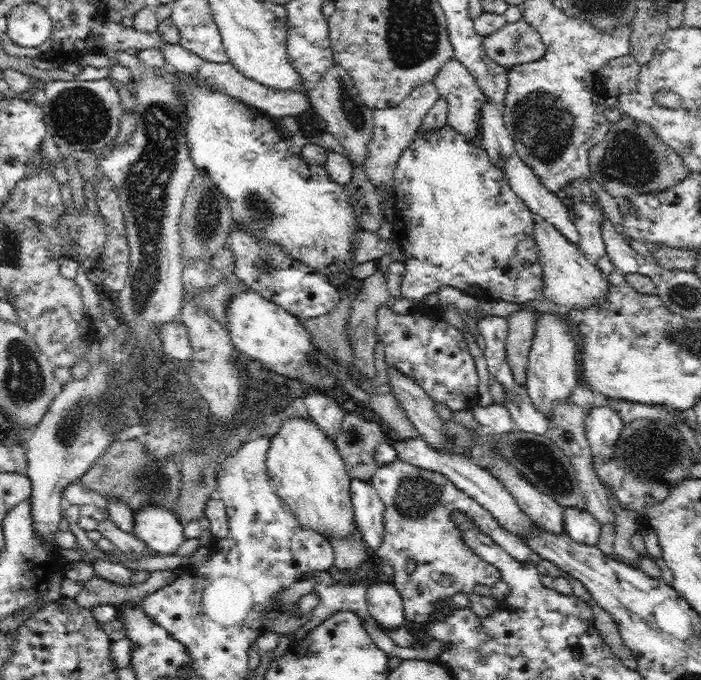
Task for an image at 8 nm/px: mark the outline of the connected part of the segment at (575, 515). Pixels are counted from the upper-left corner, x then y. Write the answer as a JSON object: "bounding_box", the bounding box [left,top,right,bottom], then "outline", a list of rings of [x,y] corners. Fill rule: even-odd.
{"bounding_box":[564,507,601,545],"outline":[[[564,507],[564,530],[566,534],[580,544],[596,545],[600,538],[601,522],[587,510]]]}

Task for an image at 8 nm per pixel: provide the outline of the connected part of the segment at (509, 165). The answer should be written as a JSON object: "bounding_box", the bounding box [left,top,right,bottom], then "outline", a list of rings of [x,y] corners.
{"bounding_box":[504,155,579,246],"outline":[[[517,155],[506,160],[504,174],[512,190],[536,217],[554,225],[577,246],[579,232],[572,212],[562,202],[562,194],[548,191],[536,173]]]}

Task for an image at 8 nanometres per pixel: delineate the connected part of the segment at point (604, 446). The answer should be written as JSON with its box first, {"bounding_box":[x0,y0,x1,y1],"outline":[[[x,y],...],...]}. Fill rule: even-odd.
{"bounding_box":[585,404,623,458],"outline":[[[607,404],[590,408],[585,414],[585,432],[593,456],[612,458],[623,426],[621,416]]]}

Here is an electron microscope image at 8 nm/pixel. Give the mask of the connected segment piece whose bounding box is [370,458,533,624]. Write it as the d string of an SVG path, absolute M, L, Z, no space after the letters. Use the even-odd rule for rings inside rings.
M397 458L386 466L379 466L371 476L370 483L380 495L385 506L382 544L376 551L380 563L394 568L393 585L401 595L404 615L408 623L426 624L433 620L432 614L436 610L436 604L443 599L447 597L452 598L452 596L458 593L470 596L478 584L484 584L493 588L501 580L500 571L492 564L484 561L480 556L477 556L468 545L464 545L462 531L458 529L456 521L450 517L452 512L459 510L459 512L463 512L468 518L471 518L475 522L476 528L487 534L514 559L525 562L528 560L530 553L533 552L524 540L505 530L489 510L478 504L477 500L468 496L463 490L456 488L456 485L440 472L426 470ZM410 559L416 561L416 570L412 573L408 573L406 570Z

